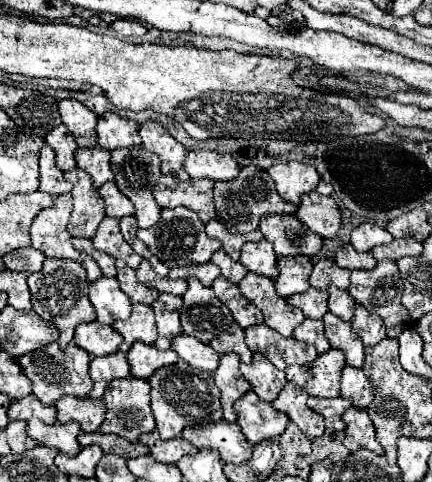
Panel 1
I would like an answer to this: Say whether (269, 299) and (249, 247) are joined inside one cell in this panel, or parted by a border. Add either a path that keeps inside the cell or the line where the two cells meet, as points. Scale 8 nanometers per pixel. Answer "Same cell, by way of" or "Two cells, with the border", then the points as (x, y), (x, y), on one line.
Two cells, with the border (249, 271), (257, 272), (258, 274), (261, 274), (262, 276), (267, 276), (268, 278), (271, 278), (273, 281), (275, 281)

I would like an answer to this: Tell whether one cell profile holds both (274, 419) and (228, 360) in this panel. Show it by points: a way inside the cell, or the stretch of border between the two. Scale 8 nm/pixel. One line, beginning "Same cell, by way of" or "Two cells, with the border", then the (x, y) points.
Two cells, with the border (237, 422), (235, 403), (242, 396), (244, 396), (246, 392), (251, 391)

